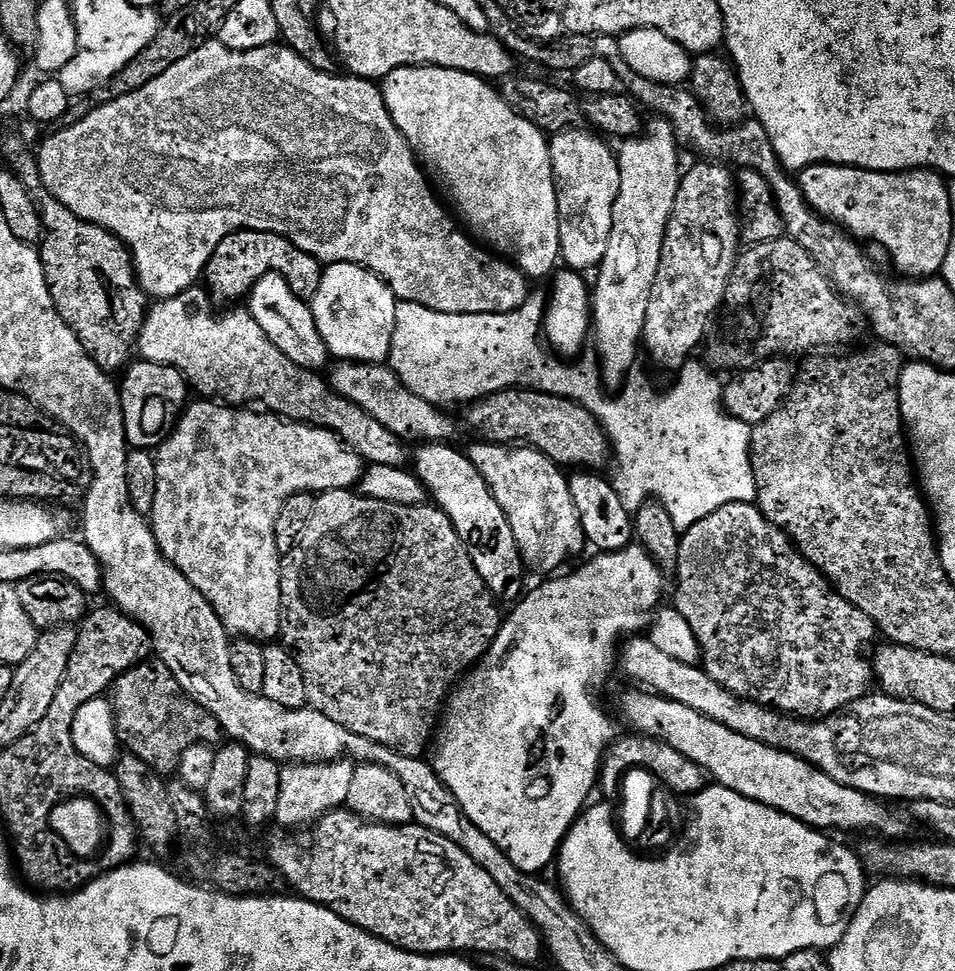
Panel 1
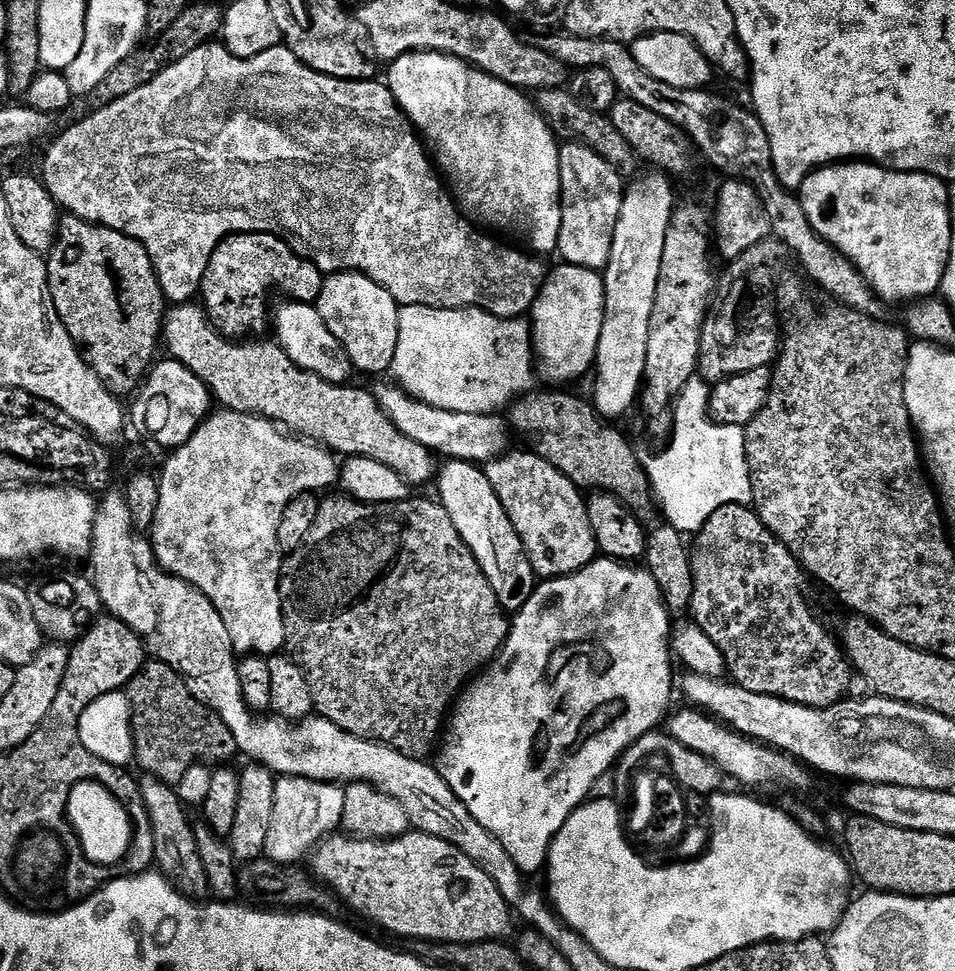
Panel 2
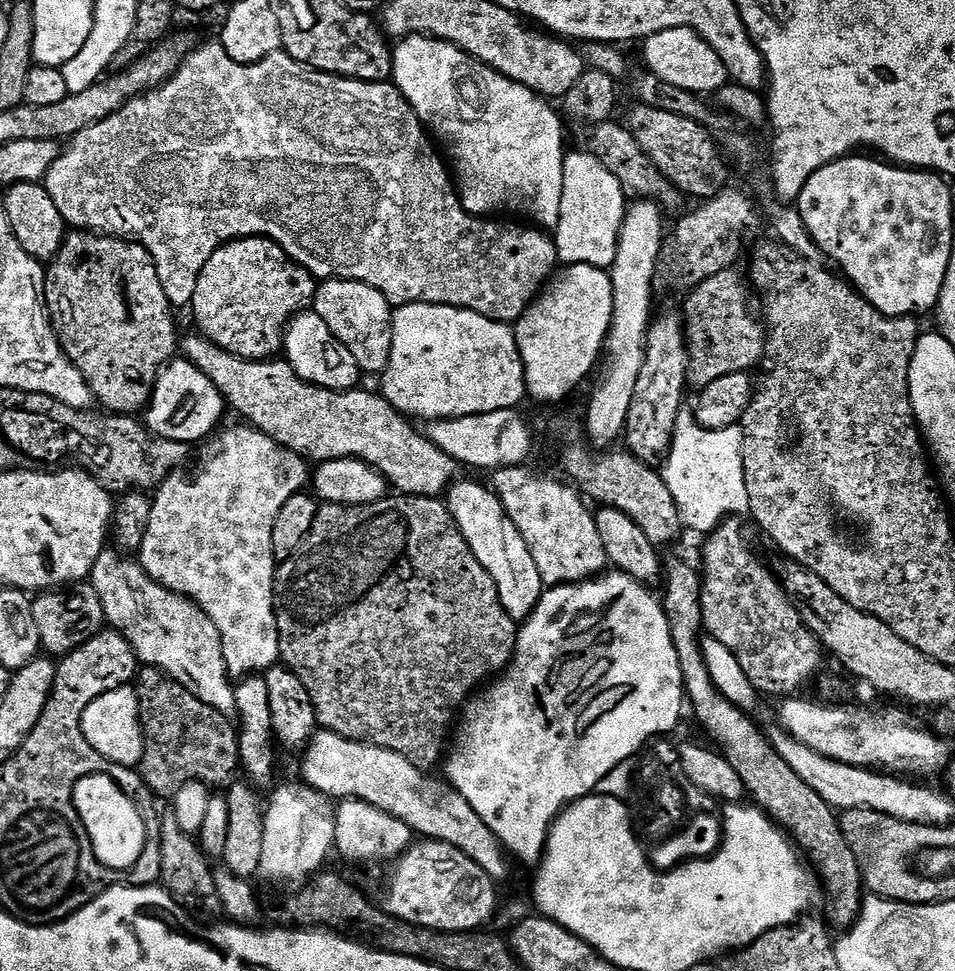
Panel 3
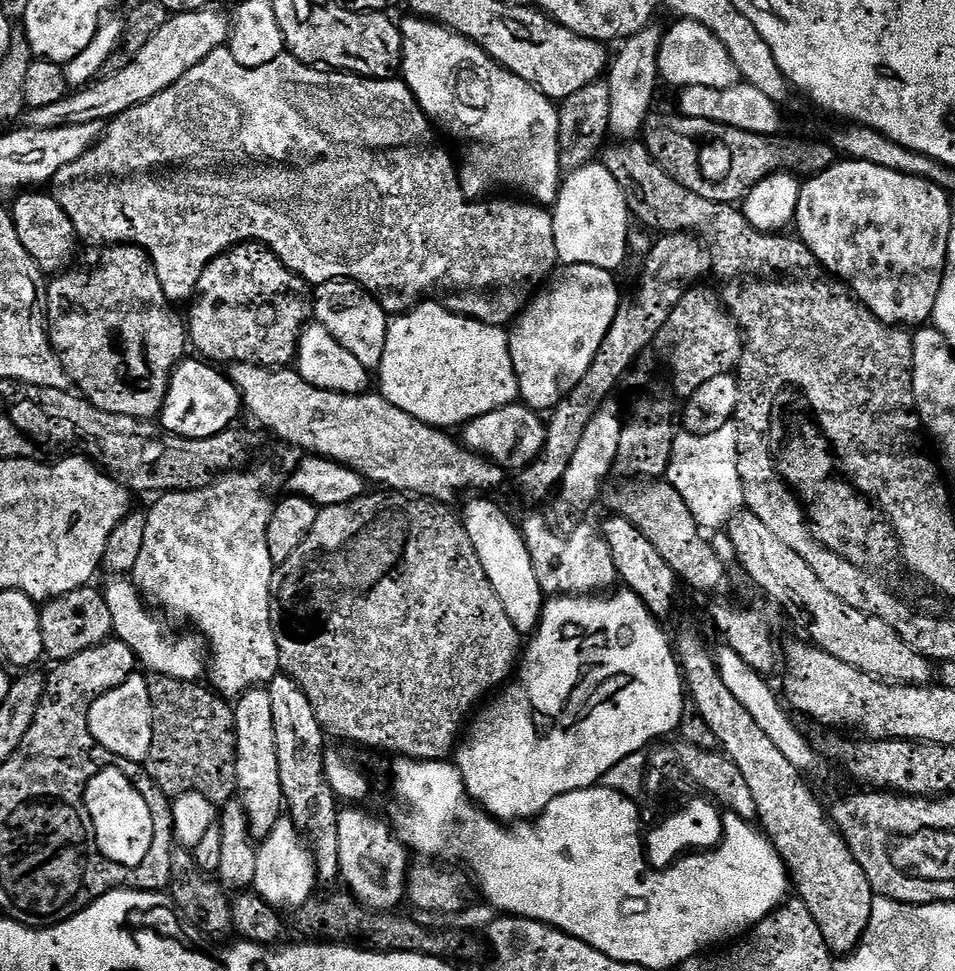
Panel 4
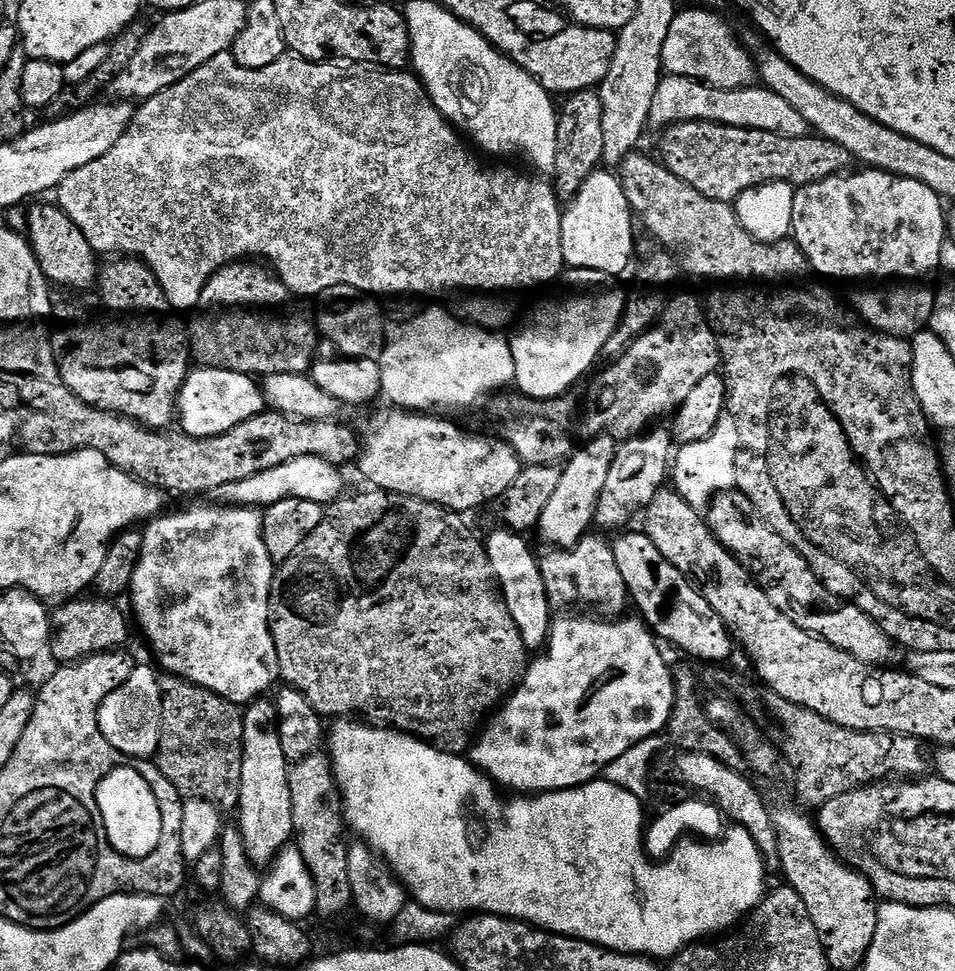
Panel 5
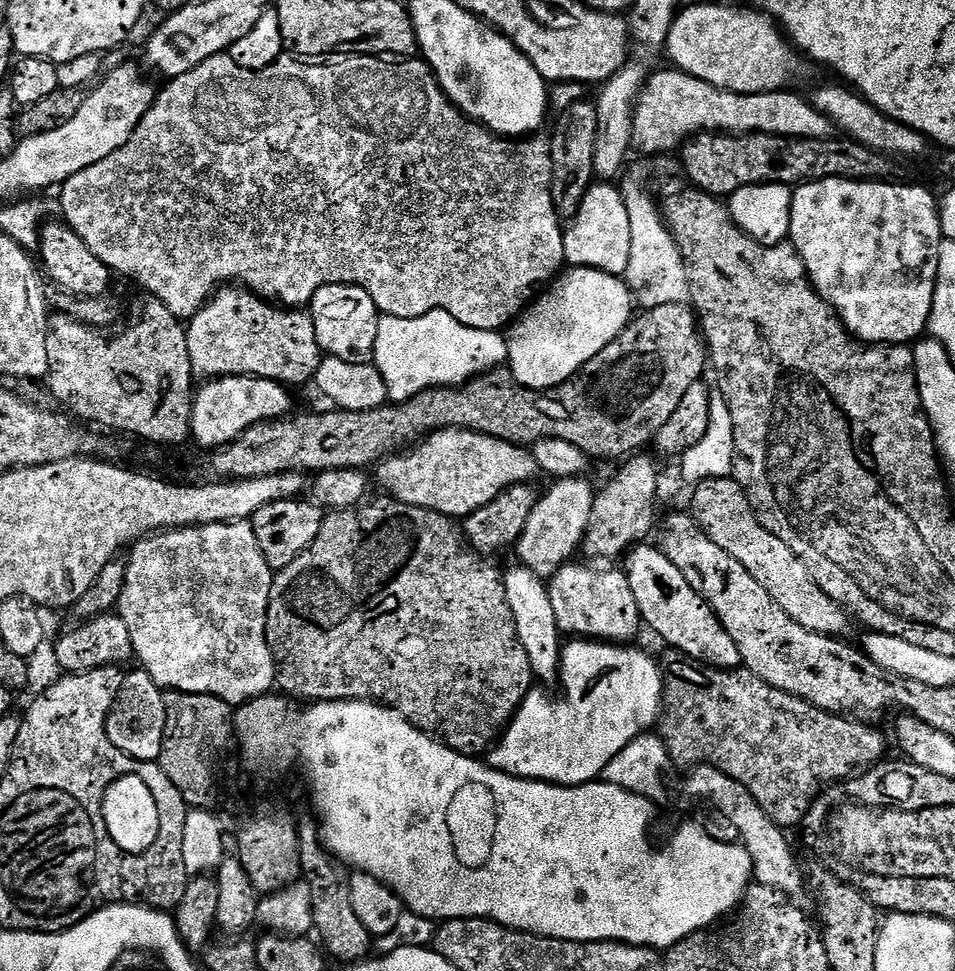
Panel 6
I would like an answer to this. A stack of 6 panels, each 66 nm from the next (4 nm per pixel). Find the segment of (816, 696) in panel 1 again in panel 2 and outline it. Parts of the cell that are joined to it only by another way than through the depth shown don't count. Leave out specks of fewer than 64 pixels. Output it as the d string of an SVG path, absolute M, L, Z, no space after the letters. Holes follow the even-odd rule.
M727 504L718 510L714 510L714 514L710 514L710 518L704 523L702 530L695 533L690 555L692 558L692 573L694 574L694 598L690 609L691 619L706 634L706 638L710 638L710 642L714 642L714 646L718 646L718 650L722 650L727 675L735 683L754 694L766 694L767 696L782 698L811 708L829 708L832 704L839 704L841 700L849 695L848 687L852 684L852 676L854 680L854 669L842 647L841 641L837 637L835 640L824 629L823 622L812 613L812 608L808 605L807 598L804 597L804 580L806 581L804 569L800 567L800 562L796 556L790 554L790 550L761 522L751 507L742 504Z

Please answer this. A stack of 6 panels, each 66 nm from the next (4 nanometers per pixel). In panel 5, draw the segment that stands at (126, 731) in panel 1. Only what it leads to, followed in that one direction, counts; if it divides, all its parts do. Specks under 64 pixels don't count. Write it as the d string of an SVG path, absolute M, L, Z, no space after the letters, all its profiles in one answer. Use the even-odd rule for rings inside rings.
M171 674L165 675L160 682L160 693L164 701L162 702L162 734L158 742L158 750L154 757L156 769L169 780L174 786L174 790L178 790L178 794L184 800L201 800L202 802L210 802L210 806L214 806L222 814L228 812L235 813L240 806L240 783L242 782L242 726L244 725L244 713L241 705L232 704L226 698L222 698L218 694L214 694L210 690L206 690L202 686L192 684L188 680L181 680L179 676Z

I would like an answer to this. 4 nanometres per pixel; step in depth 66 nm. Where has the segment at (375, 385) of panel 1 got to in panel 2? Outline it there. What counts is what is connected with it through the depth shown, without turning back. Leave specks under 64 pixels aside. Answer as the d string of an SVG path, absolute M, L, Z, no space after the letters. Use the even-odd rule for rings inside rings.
M395 382L374 388L378 406L406 434L406 438L426 446L433 454L448 460L464 460L467 464L483 465L509 451L510 424L500 414L458 414L454 410L438 410L426 402L414 399L406 389Z

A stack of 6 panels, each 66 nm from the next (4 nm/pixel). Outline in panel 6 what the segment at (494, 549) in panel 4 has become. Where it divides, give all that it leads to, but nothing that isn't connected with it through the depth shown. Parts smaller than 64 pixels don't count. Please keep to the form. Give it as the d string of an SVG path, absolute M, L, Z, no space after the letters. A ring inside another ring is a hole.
M515 567L509 572L505 571L503 577L506 586L506 602L510 606L510 614L514 614L514 626L518 630L522 650L526 650L526 658L530 658L532 675L537 681L555 681L560 670L562 633L554 618L554 606L550 606L548 585L528 568Z

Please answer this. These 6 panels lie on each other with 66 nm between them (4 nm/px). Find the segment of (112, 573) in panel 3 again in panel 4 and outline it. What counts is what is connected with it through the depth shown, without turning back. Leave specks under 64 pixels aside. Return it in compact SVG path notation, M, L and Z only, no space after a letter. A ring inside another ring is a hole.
M112 578L109 581L108 585L103 585L102 591L106 598L106 606L110 606L112 631L115 639L126 642L126 646L130 646L130 650L134 650L139 667L141 669L149 668L144 670L157 676L199 681L200 675L203 672L205 675L210 664L208 641L199 634L184 636L181 640L168 636L167 630L164 629L163 622L165 623L165 621L149 607L140 589L131 579Z

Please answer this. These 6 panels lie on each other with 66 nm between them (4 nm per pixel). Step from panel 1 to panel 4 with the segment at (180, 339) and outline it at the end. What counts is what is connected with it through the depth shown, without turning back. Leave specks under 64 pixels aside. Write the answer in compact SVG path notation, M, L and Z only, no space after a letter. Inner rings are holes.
M234 364L230 368L232 385L240 392L240 399L246 412L249 412L261 429L269 428L280 440L305 448L305 453L336 460L360 473L365 481L385 484L385 489L396 494L411 494L417 498L427 498L437 502L451 501L452 492L472 492L468 494L488 494L506 476L505 469L486 456L471 452L464 447L455 435L432 428L418 418L398 410L385 396L369 390L358 396L347 396L341 392L322 390L310 386L301 378L299 371L291 367L264 368L260 364Z

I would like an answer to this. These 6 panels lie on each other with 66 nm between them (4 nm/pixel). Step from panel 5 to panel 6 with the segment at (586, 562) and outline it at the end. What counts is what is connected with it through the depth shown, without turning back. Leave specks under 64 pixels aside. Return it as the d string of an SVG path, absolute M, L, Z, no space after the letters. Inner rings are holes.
M576 563L564 564L547 581L550 606L554 606L554 618L561 633L568 638L599 640L621 646L635 641L632 639L642 629L642 621L627 571Z

